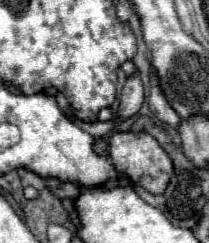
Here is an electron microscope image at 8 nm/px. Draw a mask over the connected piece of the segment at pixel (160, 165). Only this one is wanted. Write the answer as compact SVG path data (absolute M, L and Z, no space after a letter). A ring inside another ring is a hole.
M117 132L109 138L109 156L111 156L111 164L113 168L127 176L131 182L143 186L149 194L163 194L163 190L167 188L171 174L173 174L173 164L171 158L167 156L167 152L159 146L159 142L147 134L147 132Z

